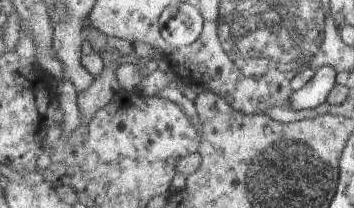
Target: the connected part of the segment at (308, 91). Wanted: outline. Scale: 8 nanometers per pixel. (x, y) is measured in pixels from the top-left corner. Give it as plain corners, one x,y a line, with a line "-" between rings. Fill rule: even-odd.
322,66
315,72
315,77
301,90
292,94
292,102
289,107
294,111
312,109
327,102
336,85
336,70
332,66

